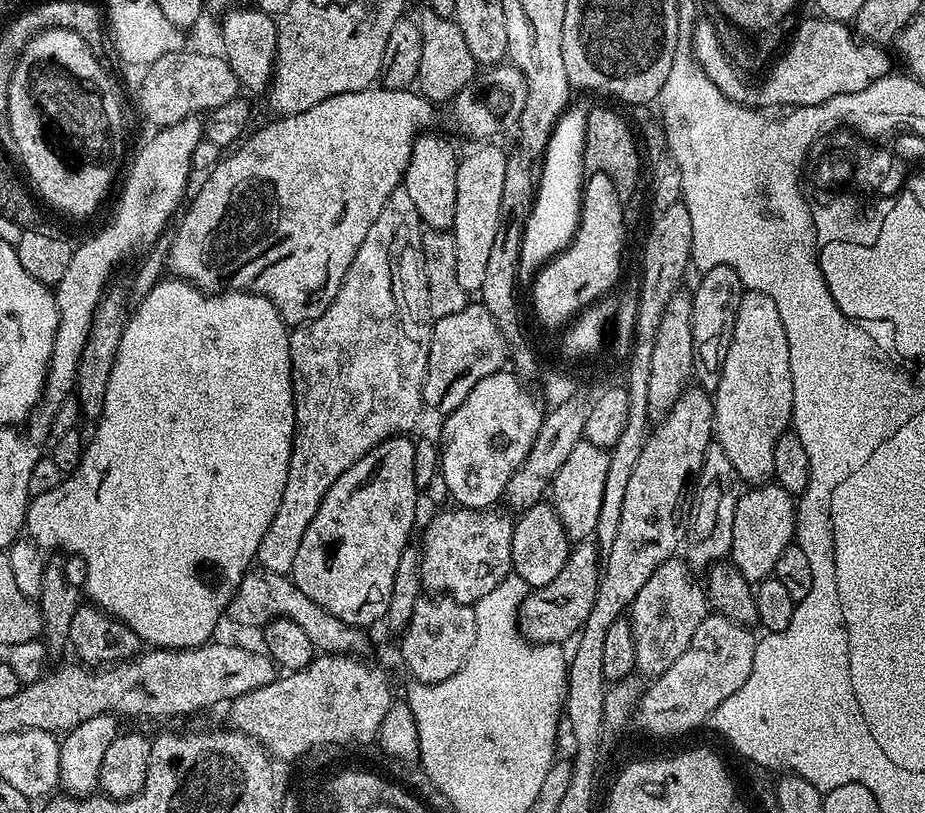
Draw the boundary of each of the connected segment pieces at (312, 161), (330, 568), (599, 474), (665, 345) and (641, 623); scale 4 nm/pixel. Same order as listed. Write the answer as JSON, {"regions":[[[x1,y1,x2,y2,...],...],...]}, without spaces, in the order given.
{"regions":[[[371,86,361,92,342,93,336,97,326,98,325,101,318,102,318,106,310,106,310,110,302,114,273,119,271,121,273,124,258,129,256,133,253,131,235,151,228,154,233,156,225,155,220,163,203,177,204,185,193,198,192,205,181,220,180,226,174,230,166,263,171,275,186,281,187,284,192,284,199,292,209,294,227,291,253,292,256,296,264,296,276,307,278,314,289,326,308,324,314,318,318,318,330,306,330,302,334,302,342,286,342,278,346,278,346,270,350,262,354,262,354,254,358,254,358,246,362,246,362,238,366,238,366,230,370,230,370,226,374,226,374,218,382,214,382,206,386,206,386,198,390,198,395,188,401,187,404,171,410,162,410,154,417,136,431,129,428,127,436,116,432,108,435,108,433,101,421,96,419,91]],[[411,435,392,436,390,439,382,441,378,446,374,446,361,460,350,465,334,482,334,486,330,486,328,493,324,495,318,508,318,514,314,514,310,526,306,526,306,534,302,534,298,554,294,554,294,566,290,575,292,581,298,586,298,590,302,590,302,594,306,594,306,598,314,598,314,602,318,602,318,606,322,606,322,610,329,612,334,618,352,624,356,628,367,629,367,624,372,624,375,620,383,621,388,614,390,590,394,590,394,574,398,571,398,558,402,554,402,550,409,547,411,540,408,539,412,536,412,523,416,520,416,495,418,495,418,489,414,482,415,449,416,445]],[[581,439,567,455,566,462,553,477,550,485,550,503,562,522,569,541,589,539,598,526,598,514,602,510,602,486,606,470,610,466,609,449,594,446,594,442]],[[677,294,670,298,666,314,662,314,662,322,658,322,654,354,650,357,650,390,646,394,649,417,663,418,668,415,674,402,678,402,678,398,693,379,693,362,692,298,688,294]],[[673,558,662,562,654,574,638,590,630,609,630,623,634,634,636,672,645,672,648,678,661,676,690,646,694,630,710,615,710,605,705,589,692,581,693,569,683,559]]]}

